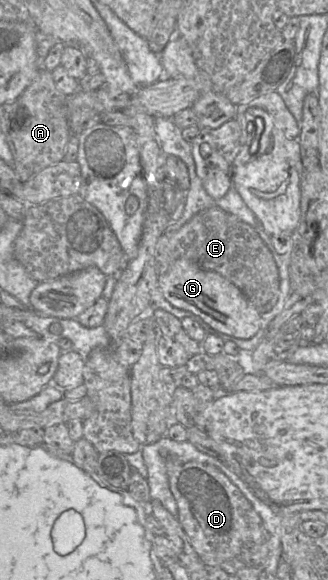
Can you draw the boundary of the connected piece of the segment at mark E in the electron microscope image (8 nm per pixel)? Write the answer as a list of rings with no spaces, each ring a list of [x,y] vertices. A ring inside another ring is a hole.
[[[219,207],[201,210],[179,230],[164,232],[156,244],[154,257],[158,278],[175,260],[184,258],[226,277],[243,292],[260,314],[270,311],[277,303],[280,277],[271,251],[253,227]]]

